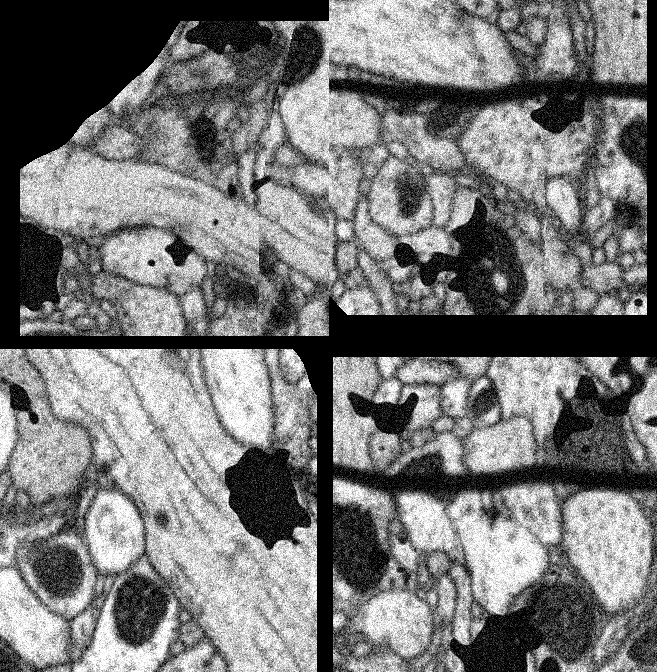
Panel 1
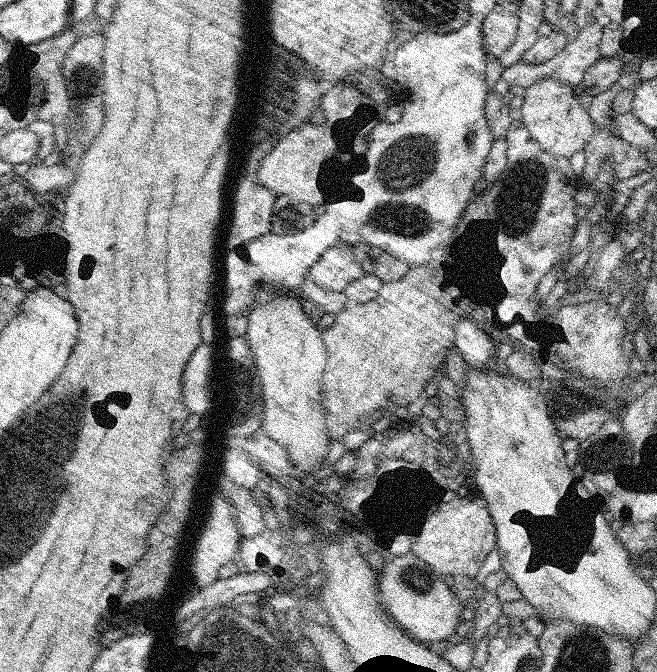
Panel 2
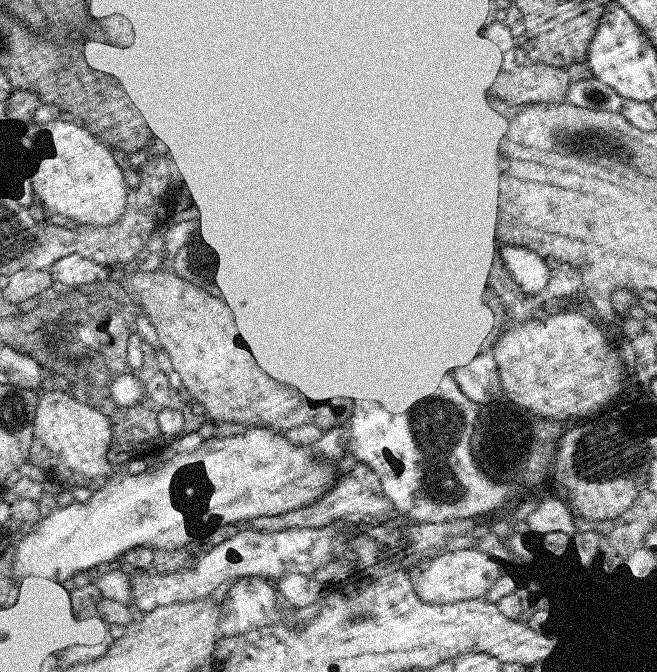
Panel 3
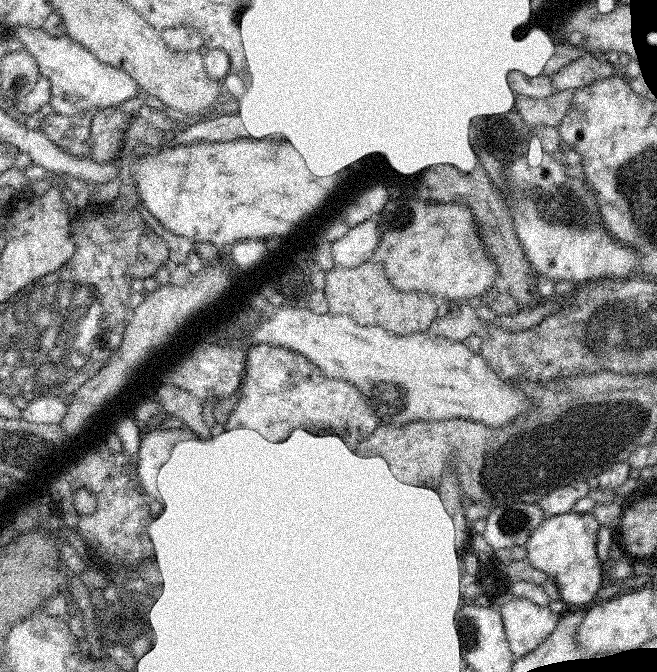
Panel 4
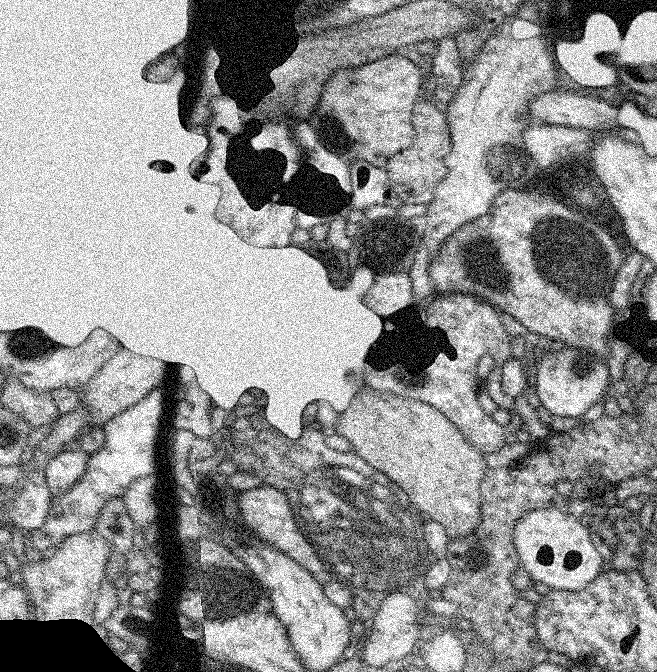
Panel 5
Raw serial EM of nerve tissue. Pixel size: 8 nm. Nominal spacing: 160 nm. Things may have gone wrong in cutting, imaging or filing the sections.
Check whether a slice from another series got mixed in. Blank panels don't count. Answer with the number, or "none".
none

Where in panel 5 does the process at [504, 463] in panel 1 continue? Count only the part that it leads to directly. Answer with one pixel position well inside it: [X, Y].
[414, 174]

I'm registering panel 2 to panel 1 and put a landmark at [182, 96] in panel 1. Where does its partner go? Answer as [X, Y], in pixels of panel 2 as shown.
[264, 664]

